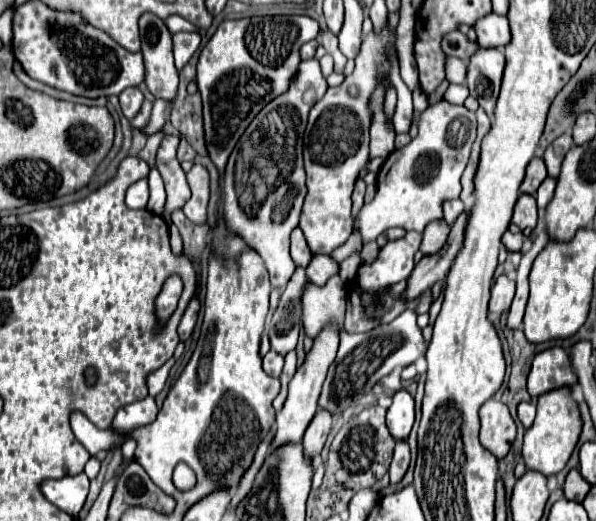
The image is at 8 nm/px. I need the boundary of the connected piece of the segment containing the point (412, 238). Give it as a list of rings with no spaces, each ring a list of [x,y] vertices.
[[[407,232],[401,240],[387,242],[377,260],[373,264],[363,264],[357,272],[357,286],[361,286],[365,292],[375,294],[393,282],[401,282],[409,278],[409,272],[413,270],[415,262],[413,256],[419,250],[421,234],[419,232]]]

